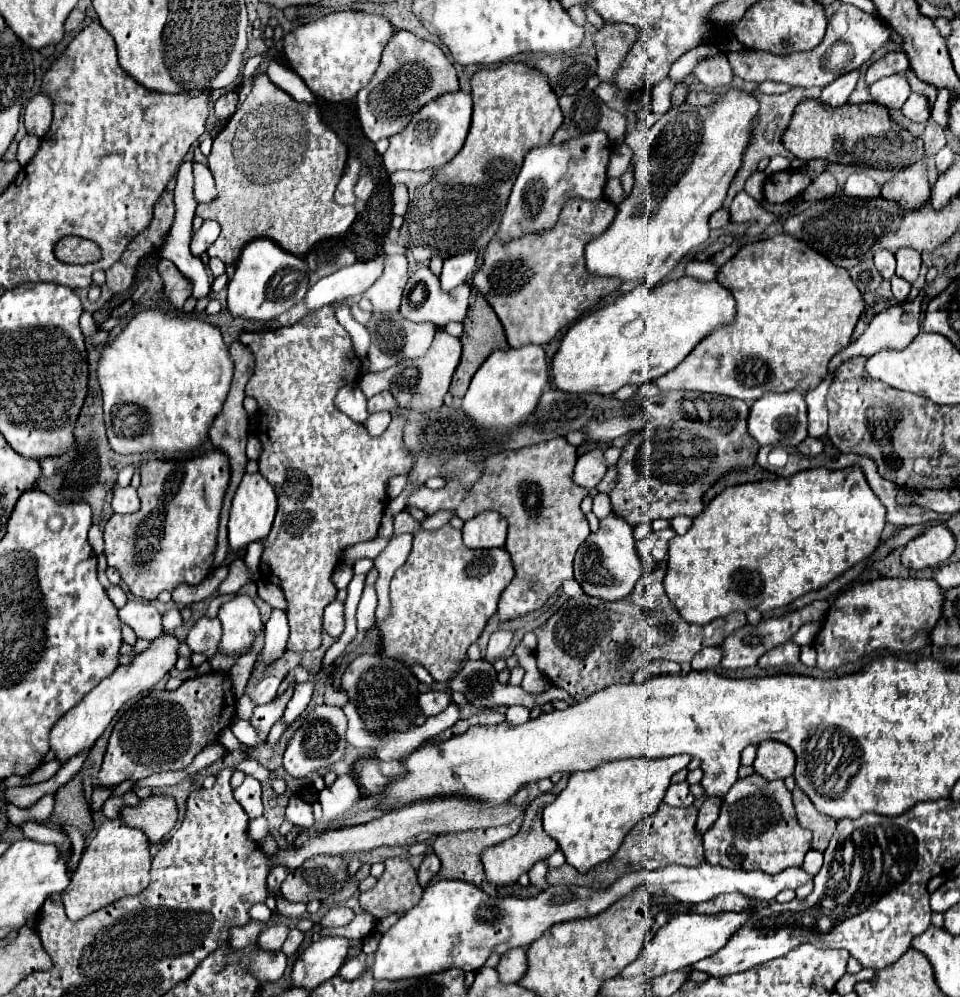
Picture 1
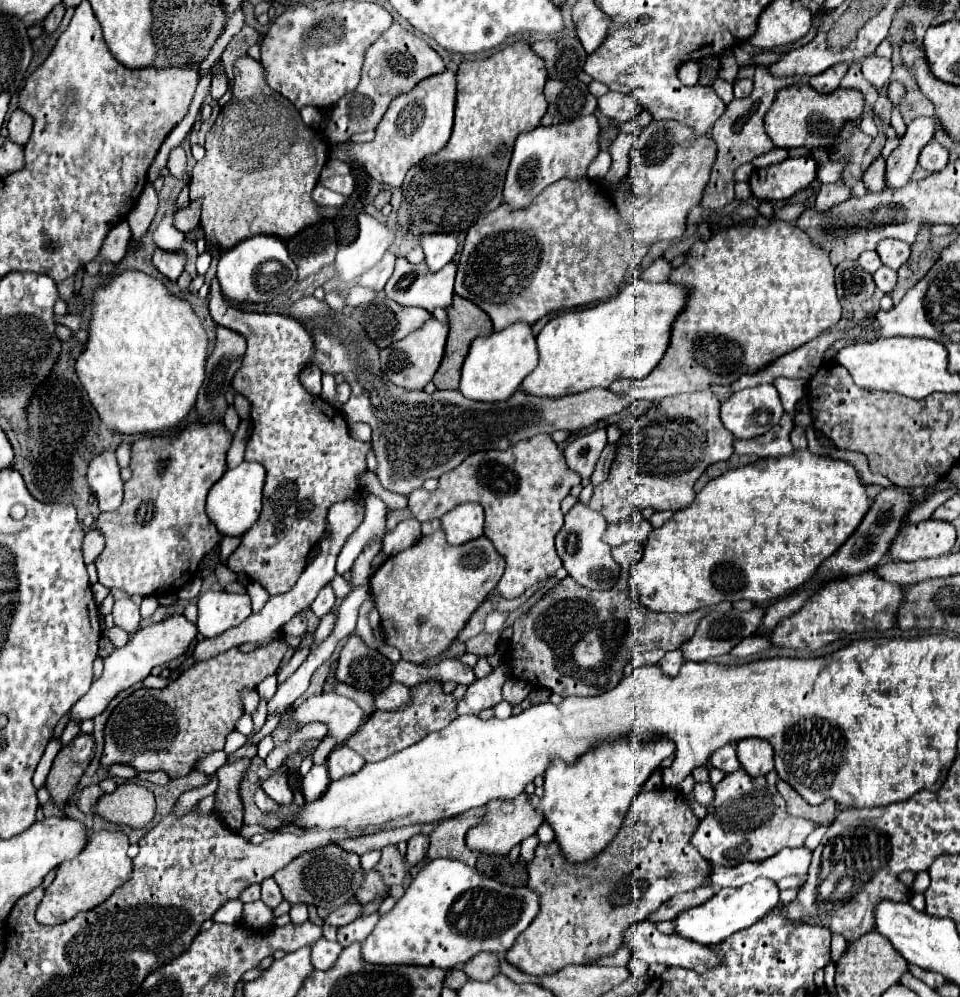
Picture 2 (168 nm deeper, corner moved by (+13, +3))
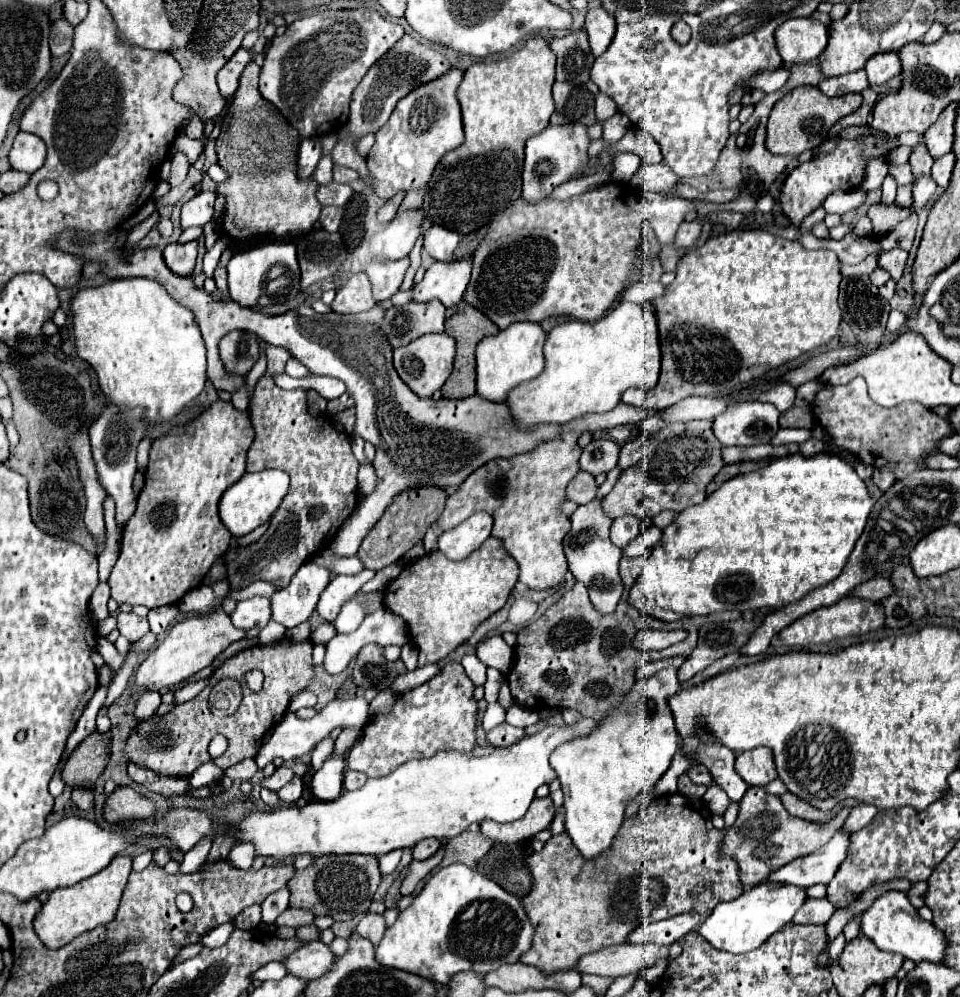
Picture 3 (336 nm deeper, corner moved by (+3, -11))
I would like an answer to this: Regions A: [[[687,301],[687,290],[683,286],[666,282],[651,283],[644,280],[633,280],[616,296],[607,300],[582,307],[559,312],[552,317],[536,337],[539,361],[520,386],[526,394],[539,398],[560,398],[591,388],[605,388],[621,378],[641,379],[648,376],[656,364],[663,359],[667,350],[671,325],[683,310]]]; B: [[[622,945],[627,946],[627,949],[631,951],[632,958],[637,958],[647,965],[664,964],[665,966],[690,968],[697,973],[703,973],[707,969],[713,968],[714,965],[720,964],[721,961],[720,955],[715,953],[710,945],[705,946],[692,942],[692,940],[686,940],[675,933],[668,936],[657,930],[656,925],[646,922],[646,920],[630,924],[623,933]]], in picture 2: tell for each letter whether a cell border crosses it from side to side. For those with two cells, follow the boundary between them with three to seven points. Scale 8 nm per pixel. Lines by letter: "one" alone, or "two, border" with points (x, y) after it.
A: one
B: one

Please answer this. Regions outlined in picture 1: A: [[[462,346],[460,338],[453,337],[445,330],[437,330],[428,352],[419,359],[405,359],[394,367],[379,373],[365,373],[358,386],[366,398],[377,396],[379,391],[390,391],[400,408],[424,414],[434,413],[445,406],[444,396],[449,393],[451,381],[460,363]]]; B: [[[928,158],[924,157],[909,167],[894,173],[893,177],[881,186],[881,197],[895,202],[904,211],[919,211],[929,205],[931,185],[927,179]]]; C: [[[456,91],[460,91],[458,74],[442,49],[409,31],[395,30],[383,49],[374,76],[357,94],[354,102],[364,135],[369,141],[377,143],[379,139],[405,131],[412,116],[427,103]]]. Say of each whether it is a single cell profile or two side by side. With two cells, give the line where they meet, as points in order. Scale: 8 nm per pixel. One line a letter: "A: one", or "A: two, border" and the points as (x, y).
A: one
B: one
C: one

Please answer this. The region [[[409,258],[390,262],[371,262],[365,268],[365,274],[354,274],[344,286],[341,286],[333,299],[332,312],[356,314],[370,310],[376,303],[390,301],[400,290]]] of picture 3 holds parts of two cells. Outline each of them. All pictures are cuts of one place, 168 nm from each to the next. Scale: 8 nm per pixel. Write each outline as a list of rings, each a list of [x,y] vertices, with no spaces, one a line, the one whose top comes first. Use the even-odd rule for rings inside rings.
[[[409,258],[390,262],[371,262],[365,268],[365,275],[372,284],[372,296],[376,303],[390,301],[400,290],[406,271],[409,269]]]
[[[364,273],[354,274],[344,286],[341,286],[330,304],[332,312],[356,314],[376,306],[372,296],[372,284]]]

